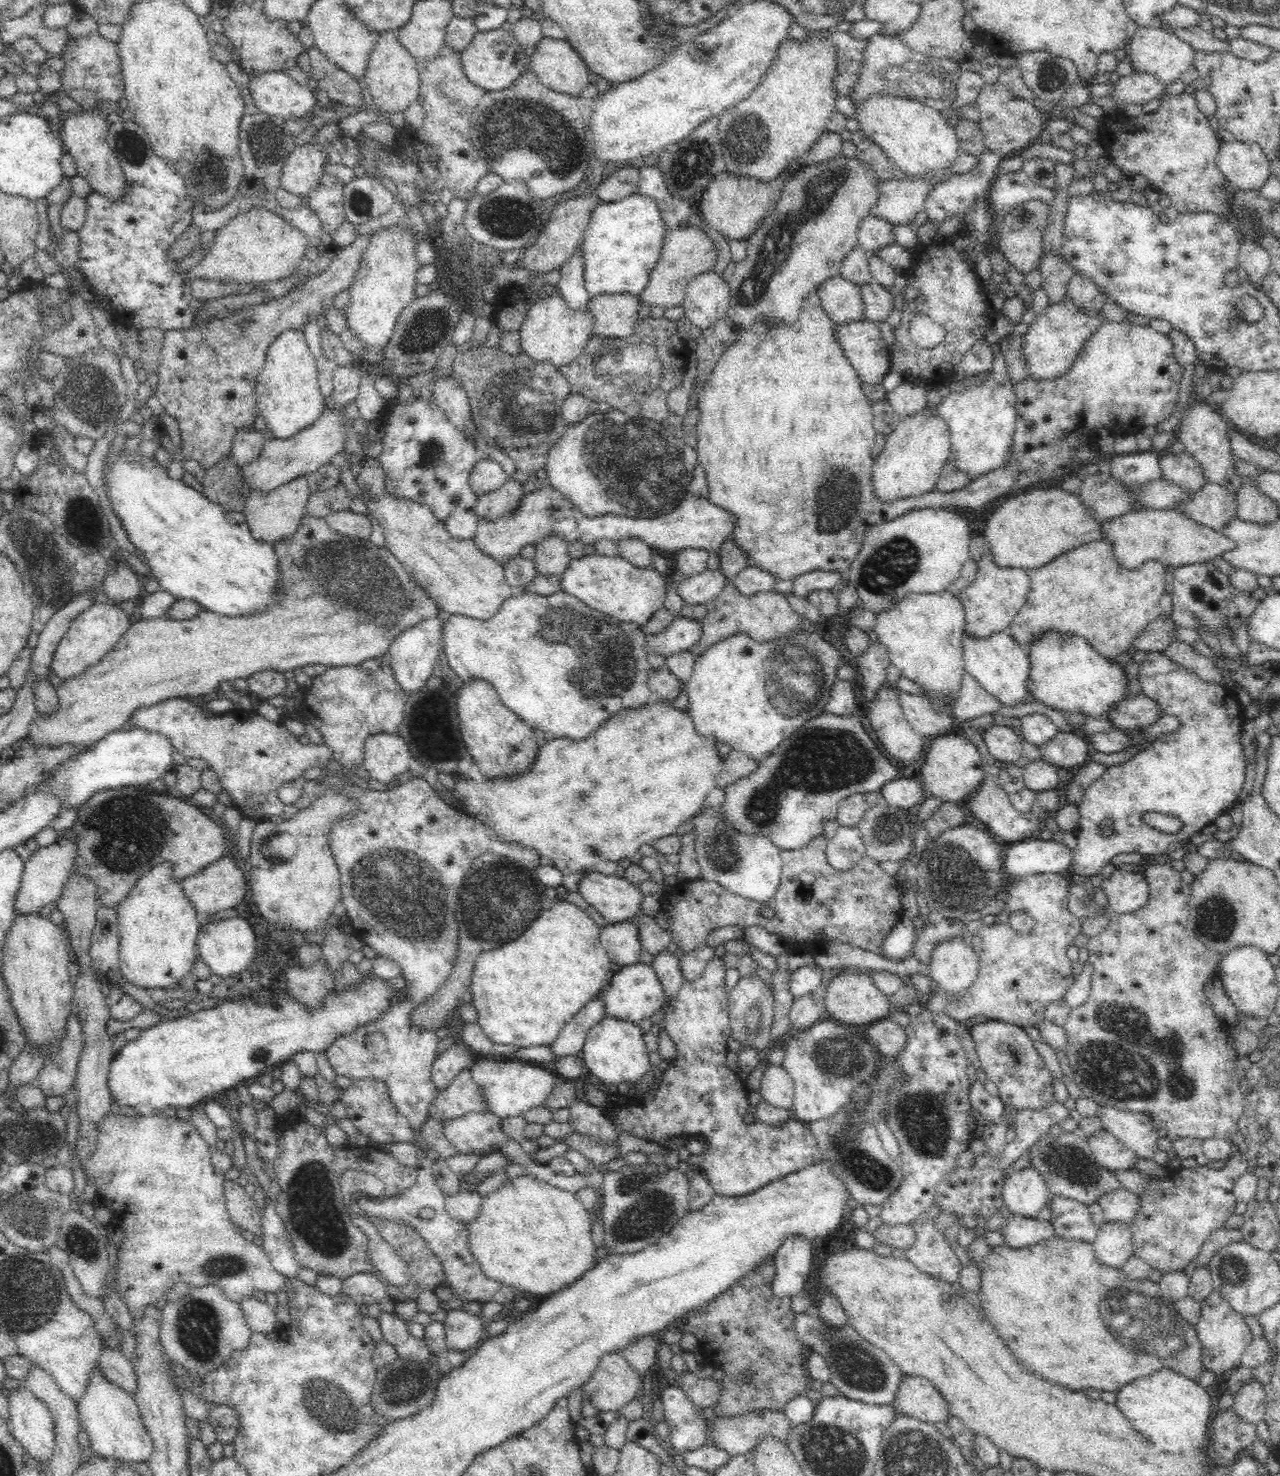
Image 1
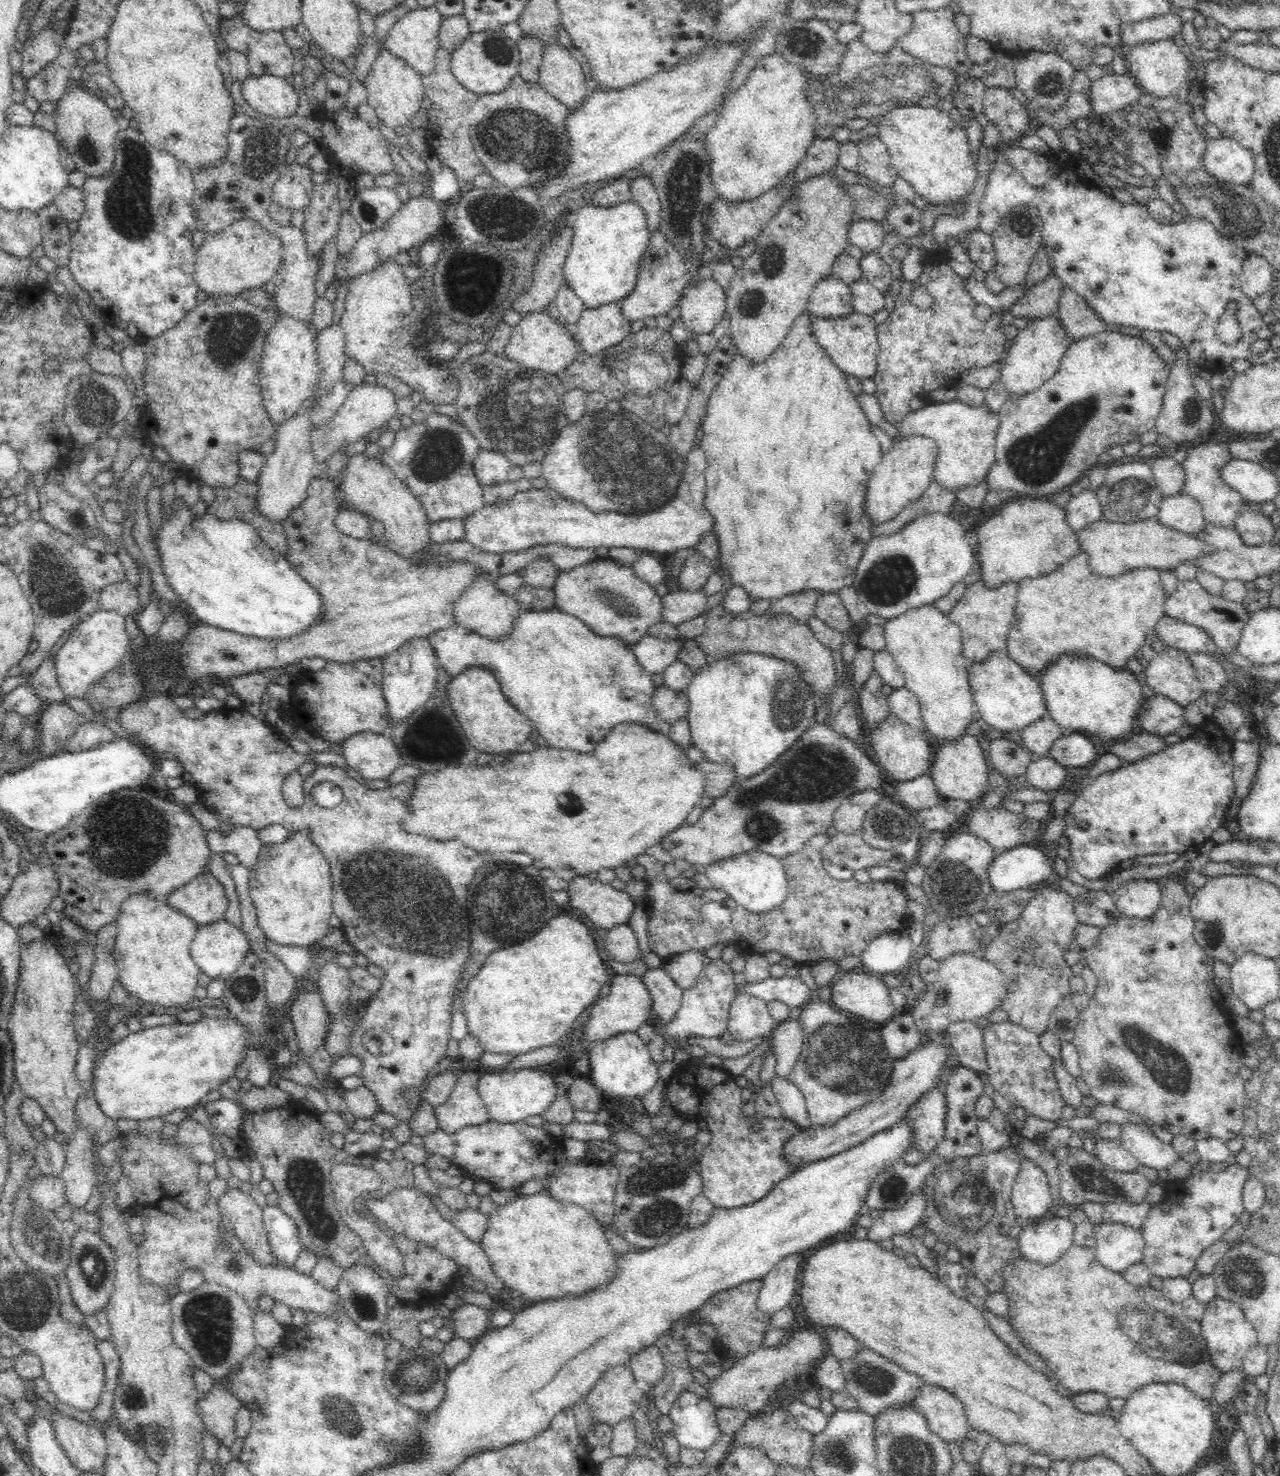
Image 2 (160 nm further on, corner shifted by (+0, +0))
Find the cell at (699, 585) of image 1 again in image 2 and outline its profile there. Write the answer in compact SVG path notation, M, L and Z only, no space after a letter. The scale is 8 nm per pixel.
M678 588L662 597L663 609L661 620L677 626L684 620L690 620L705 612L707 594L703 588L698 590L684 590Z

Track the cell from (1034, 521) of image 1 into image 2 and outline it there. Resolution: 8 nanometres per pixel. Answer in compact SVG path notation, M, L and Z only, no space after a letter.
M1014 497L1003 502L998 514L986 520L982 526L974 528L974 531L978 539L978 565L981 570L981 580L987 588L998 588L1000 584L1010 580L1019 582L1026 578L1038 578L1038 576L1050 574L1080 553L1077 531L1067 525L1065 508L1062 509L1056 505L1053 497Z

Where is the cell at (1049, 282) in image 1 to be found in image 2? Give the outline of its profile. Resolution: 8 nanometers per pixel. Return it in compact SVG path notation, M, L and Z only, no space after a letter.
M1050 273L1042 282L1029 288L1008 311L1015 317L1025 316L1029 321L1044 316L1054 316L1058 312L1064 288L1060 278Z

